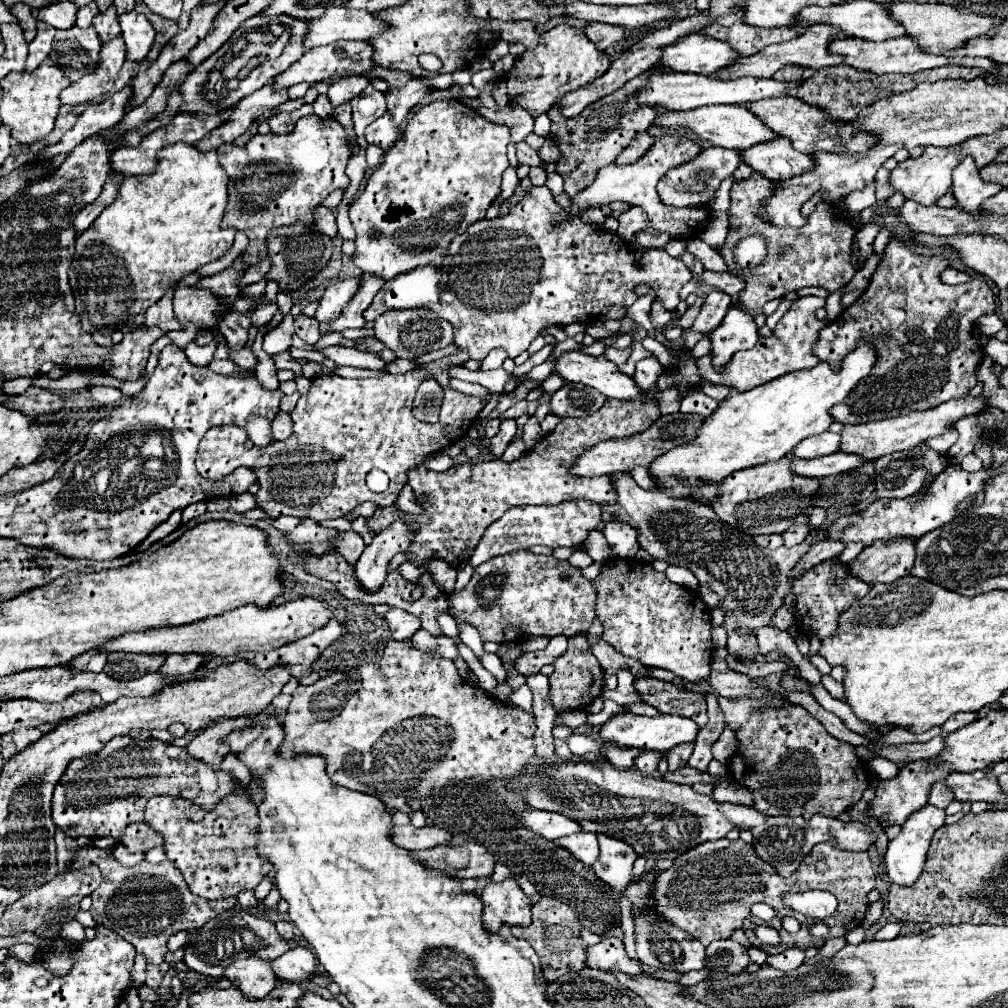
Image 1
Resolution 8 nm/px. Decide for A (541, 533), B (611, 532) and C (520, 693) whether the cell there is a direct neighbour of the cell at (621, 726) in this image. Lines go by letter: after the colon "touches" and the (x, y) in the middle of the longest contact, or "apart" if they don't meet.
A: apart
B: apart
C: apart

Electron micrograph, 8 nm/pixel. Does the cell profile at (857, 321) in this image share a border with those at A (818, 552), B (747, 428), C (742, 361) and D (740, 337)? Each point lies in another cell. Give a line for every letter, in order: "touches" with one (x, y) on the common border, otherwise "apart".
A: apart
B: touches (861, 380)
C: touches (817, 342)
D: apart

